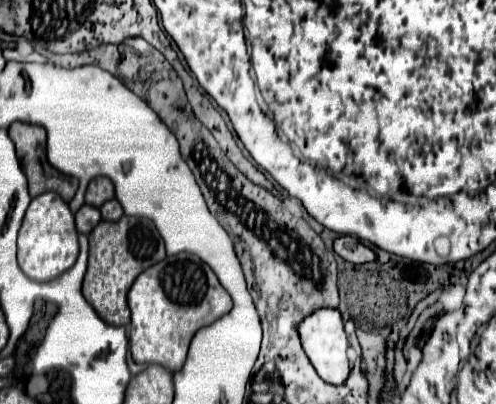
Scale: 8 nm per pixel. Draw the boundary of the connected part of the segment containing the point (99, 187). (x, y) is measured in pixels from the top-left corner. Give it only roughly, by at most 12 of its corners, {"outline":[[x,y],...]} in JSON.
{"outline":[[96,177],[86,191],[86,203],[100,207],[114,199],[108,177]]}

